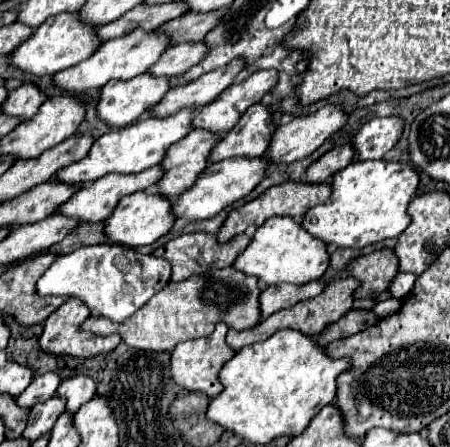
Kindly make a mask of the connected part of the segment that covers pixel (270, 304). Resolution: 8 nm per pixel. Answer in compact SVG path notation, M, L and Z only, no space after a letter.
M317 280L313 284L303 284L301 288L297 288L295 284L277 284L273 288L265 288L259 296L261 320L269 318L273 312L281 308L289 308L289 306L295 306L297 302L315 298L317 294L323 292L323 288L325 288L323 280Z

